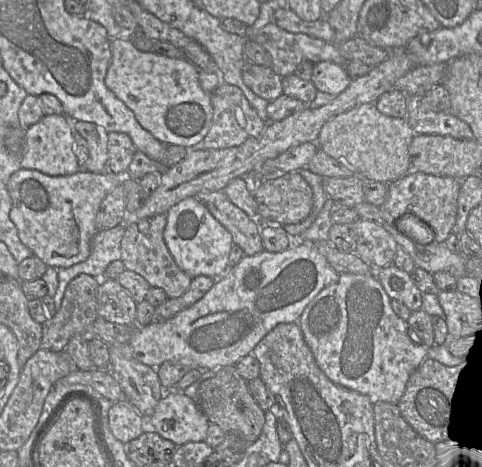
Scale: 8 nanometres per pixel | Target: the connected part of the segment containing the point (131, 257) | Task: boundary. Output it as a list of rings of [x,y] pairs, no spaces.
[[[163,213],[126,226],[121,241],[121,261],[125,269],[141,275],[151,287],[163,289],[168,298],[178,298],[189,289],[192,277],[177,266],[165,244],[163,232],[166,223],[167,215]]]

